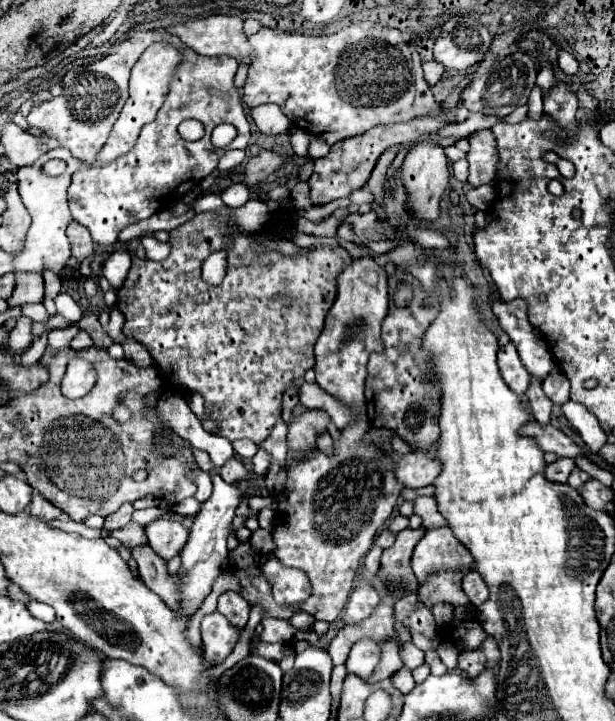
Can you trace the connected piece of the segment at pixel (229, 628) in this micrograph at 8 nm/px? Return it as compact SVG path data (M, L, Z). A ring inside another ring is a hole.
M221 613L205 615L201 621L201 637L203 637L203 657L207 663L221 663L233 651L237 643L237 629L227 621Z

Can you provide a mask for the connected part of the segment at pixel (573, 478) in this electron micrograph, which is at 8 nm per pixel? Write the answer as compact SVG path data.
M575 467L575 469L573 469L573 473L569 475L569 481L567 481L567 483L569 483L571 487L579 489L579 487L581 487L585 481L589 481L589 479L591 479L590 475L588 475L585 471L579 469L579 467Z

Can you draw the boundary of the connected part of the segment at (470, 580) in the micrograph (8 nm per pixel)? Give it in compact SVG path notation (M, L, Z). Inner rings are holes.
M469 571L469 573L463 577L463 591L465 591L465 595L469 597L469 601L471 601L475 607L479 607L481 603L485 603L487 597L489 597L489 589L487 589L483 577L481 577L477 571Z

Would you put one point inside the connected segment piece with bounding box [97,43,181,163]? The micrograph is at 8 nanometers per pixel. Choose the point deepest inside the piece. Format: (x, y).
(151, 76)

